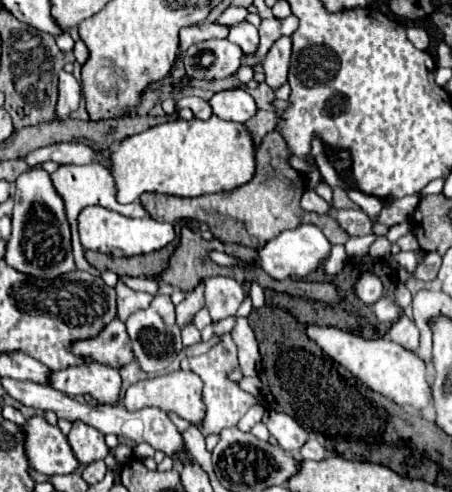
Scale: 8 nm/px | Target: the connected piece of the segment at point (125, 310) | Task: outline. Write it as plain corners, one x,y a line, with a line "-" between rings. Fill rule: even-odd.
124,283
116,285
116,295
118,295
118,319
120,321
126,321
132,313
136,313
140,309
146,309
152,301
152,295
132,291

